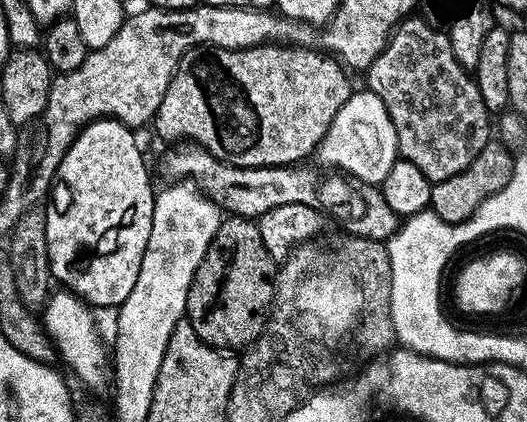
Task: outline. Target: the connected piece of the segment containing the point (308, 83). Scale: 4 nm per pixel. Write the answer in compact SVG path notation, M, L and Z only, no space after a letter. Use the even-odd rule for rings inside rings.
M273 43L249 49L201 47L188 53L180 60L156 112L157 135L164 141L172 141L168 143L199 145L212 157L238 169L295 166L303 162L300 161L303 157L311 158L330 131L334 117L354 92L345 66L335 57L314 53L311 49Z

